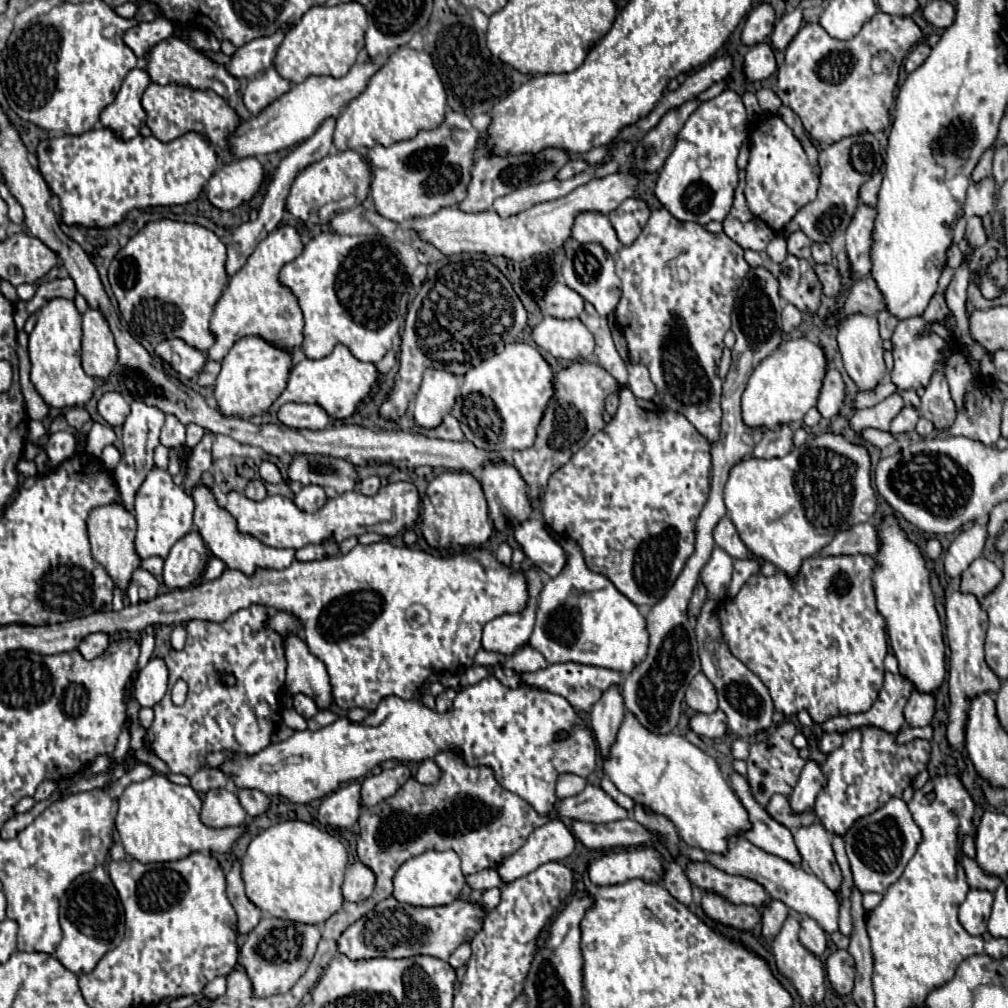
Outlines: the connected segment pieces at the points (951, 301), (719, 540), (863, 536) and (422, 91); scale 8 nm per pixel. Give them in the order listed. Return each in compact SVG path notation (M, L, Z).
M961 264L955 270L949 286L945 288L945 302L947 302L947 308L951 310L951 314L953 314L956 320L955 340L959 341L960 345L971 348L974 341L968 333L969 322L967 322L967 312L965 312L969 280L971 280L971 272L969 272L967 264Z
M729 518L719 520L713 536L715 536L715 544L719 548L723 548L731 558L747 558L749 556L747 546L741 542L741 538Z
M869 522L851 526L847 530L841 530L841 534L835 534L833 542L825 546L825 550L819 552L819 556L841 556L841 554L869 554L875 556L879 548L879 538L875 526Z
M399 48L369 80L367 90L339 114L335 122L333 144L339 152L363 152L377 144L391 146L399 140L415 138L419 130L437 128L445 118L445 110L447 94L429 54L411 48Z

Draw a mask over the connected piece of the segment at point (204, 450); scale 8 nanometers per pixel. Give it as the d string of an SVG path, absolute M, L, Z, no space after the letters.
M205 432L205 438L191 450L191 456L187 458L189 474L185 478L185 490L193 488L197 482L201 482L201 472L209 470L213 460L211 460L211 446L213 446L215 436L211 432Z

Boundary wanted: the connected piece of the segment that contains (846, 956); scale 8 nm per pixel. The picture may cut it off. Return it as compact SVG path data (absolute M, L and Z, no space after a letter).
M837 950L827 958L827 976L837 996L849 996L853 992L855 962L847 950Z

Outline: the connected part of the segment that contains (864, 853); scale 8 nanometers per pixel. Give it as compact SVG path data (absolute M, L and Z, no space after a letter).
M891 798L885 806L873 814L859 818L843 836L847 856L851 862L851 872L857 888L861 892L879 892L883 894L897 878L903 874L907 862L913 858L919 842L921 830L913 822L907 804L901 798Z

